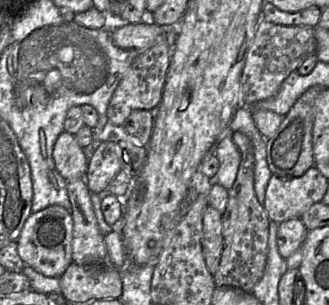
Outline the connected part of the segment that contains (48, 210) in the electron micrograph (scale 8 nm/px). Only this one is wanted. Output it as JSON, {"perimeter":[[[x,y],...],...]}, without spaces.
{"perimeter":[[[59,205],[48,206],[26,220],[18,237],[17,251],[28,266],[46,277],[59,278],[72,263],[73,219],[69,210]]]}

